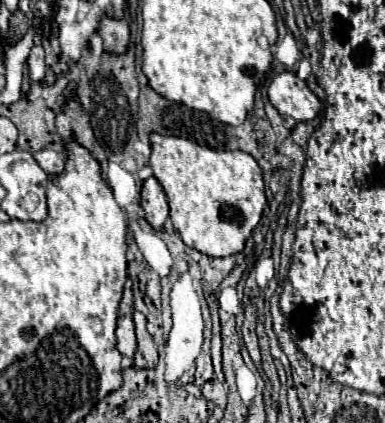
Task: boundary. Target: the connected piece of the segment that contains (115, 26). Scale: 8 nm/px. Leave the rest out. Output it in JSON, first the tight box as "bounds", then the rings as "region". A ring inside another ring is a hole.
{"bounds":[99,16,129,54],"region":[[[103,16],[101,24],[99,24],[99,34],[103,38],[103,48],[113,52],[113,54],[121,54],[127,50],[129,44],[129,26],[125,18],[111,18],[111,16]]]}

